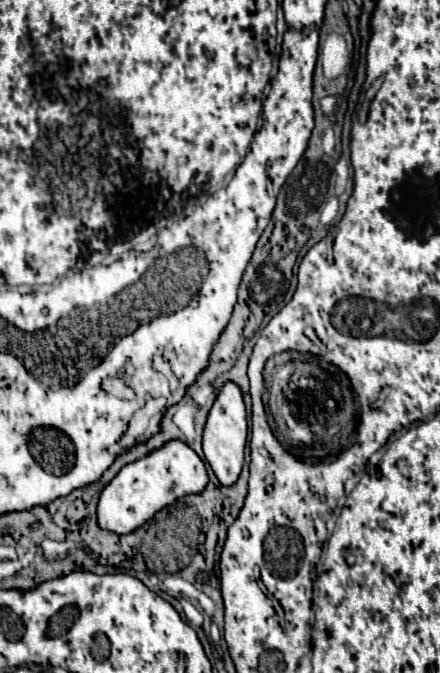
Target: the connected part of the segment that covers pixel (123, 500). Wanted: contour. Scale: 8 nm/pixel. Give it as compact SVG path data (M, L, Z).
M170 441L162 449L120 469L120 473L102 489L98 499L98 525L104 531L126 535L150 521L162 507L172 505L186 495L198 495L206 489L208 475L202 459L182 441Z

